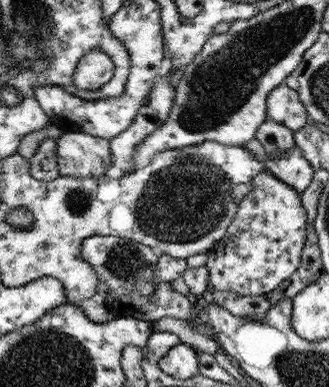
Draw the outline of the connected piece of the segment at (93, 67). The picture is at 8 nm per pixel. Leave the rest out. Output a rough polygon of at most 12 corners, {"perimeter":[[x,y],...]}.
{"perimeter":[[102,48],[84,56],[76,85],[102,89],[116,75],[116,62]]}

